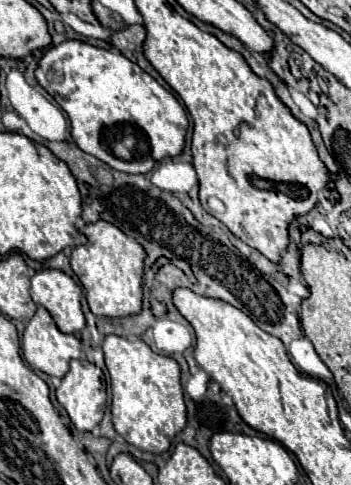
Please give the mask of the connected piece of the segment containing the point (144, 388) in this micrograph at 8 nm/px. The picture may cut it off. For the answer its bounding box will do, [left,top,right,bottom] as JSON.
[104,334,186,454]

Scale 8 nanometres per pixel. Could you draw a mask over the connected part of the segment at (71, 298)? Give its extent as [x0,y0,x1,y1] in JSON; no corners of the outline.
[30,270,86,334]

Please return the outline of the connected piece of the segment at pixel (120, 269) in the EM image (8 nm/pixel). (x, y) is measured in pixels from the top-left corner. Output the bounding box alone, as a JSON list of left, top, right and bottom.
[70,220,146,318]

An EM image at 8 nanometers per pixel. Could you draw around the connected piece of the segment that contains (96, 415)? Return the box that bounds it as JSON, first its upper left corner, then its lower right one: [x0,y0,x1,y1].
[56,360,106,432]

